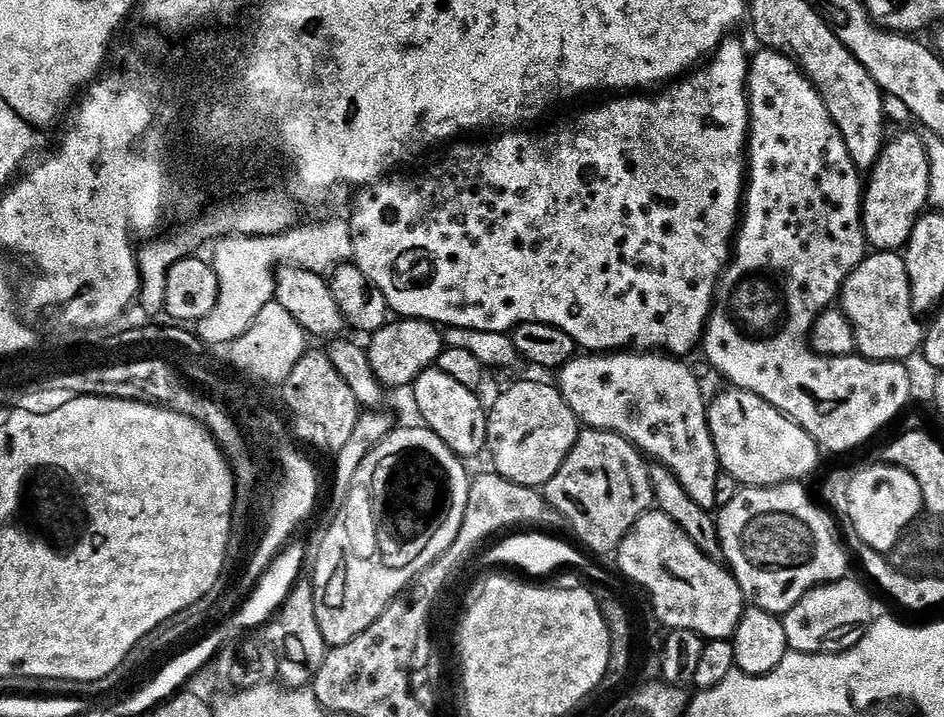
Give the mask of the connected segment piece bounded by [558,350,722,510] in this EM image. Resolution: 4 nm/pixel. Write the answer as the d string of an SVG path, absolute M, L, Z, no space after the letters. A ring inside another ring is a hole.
M617 350L611 354L577 354L559 369L558 387L566 398L570 410L589 428L605 428L608 432L621 432L641 453L657 456L659 463L678 478L682 490L709 510L717 507L718 478L722 471L714 446L714 438L708 429L708 404L700 389L700 380L684 365L683 359L656 350ZM620 396L636 396L636 408L640 416L624 416L620 420Z

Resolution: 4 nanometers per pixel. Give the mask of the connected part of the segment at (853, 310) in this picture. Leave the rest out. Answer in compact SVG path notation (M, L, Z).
M876 250L864 257L863 262L848 275L838 297L839 307L847 316L856 335L856 352L866 360L911 361L911 356L921 351L926 335L925 325L920 325L918 313L912 307L912 283L904 257L896 250Z

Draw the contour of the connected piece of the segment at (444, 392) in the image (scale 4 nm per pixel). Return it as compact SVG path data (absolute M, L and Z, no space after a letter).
M438 366L427 368L410 386L410 393L416 399L423 427L430 429L456 456L469 458L488 448L488 408L480 401L480 392L462 386L455 378L450 378Z

